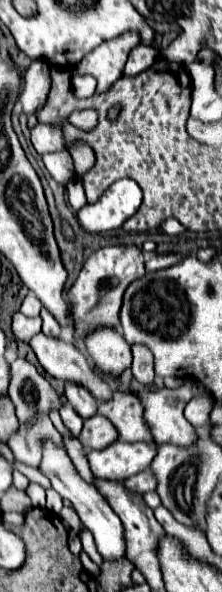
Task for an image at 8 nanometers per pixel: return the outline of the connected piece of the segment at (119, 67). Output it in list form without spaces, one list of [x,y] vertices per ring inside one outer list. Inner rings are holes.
[[[128,32],[118,38],[112,38],[110,42],[104,42],[96,50],[92,50],[92,54],[86,54],[74,70],[78,74],[92,74],[98,80],[96,92],[104,92],[108,90],[108,86],[112,86],[112,82],[116,82],[116,78],[120,78],[128,52],[138,42],[140,38],[130,36]]]

